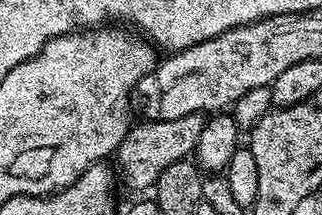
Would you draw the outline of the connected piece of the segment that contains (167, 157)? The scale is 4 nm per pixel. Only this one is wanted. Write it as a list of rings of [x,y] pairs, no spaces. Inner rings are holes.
[[[201,114],[180,117],[172,121],[151,119],[149,121],[135,122],[130,132],[124,137],[116,152],[117,170],[126,178],[126,183],[134,191],[153,188],[157,183],[160,173],[172,165],[172,161],[187,158],[193,152],[196,141],[200,137],[204,119]],[[122,170],[122,171],[121,171]]]

